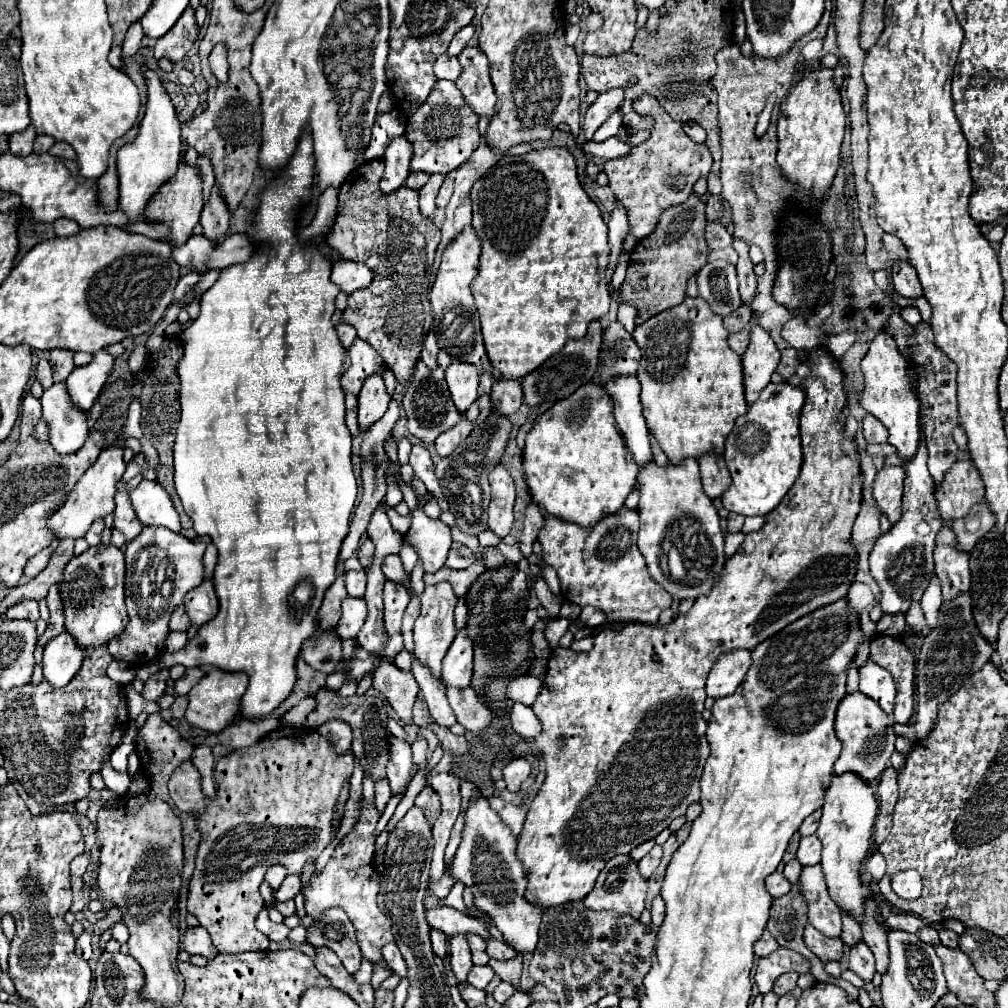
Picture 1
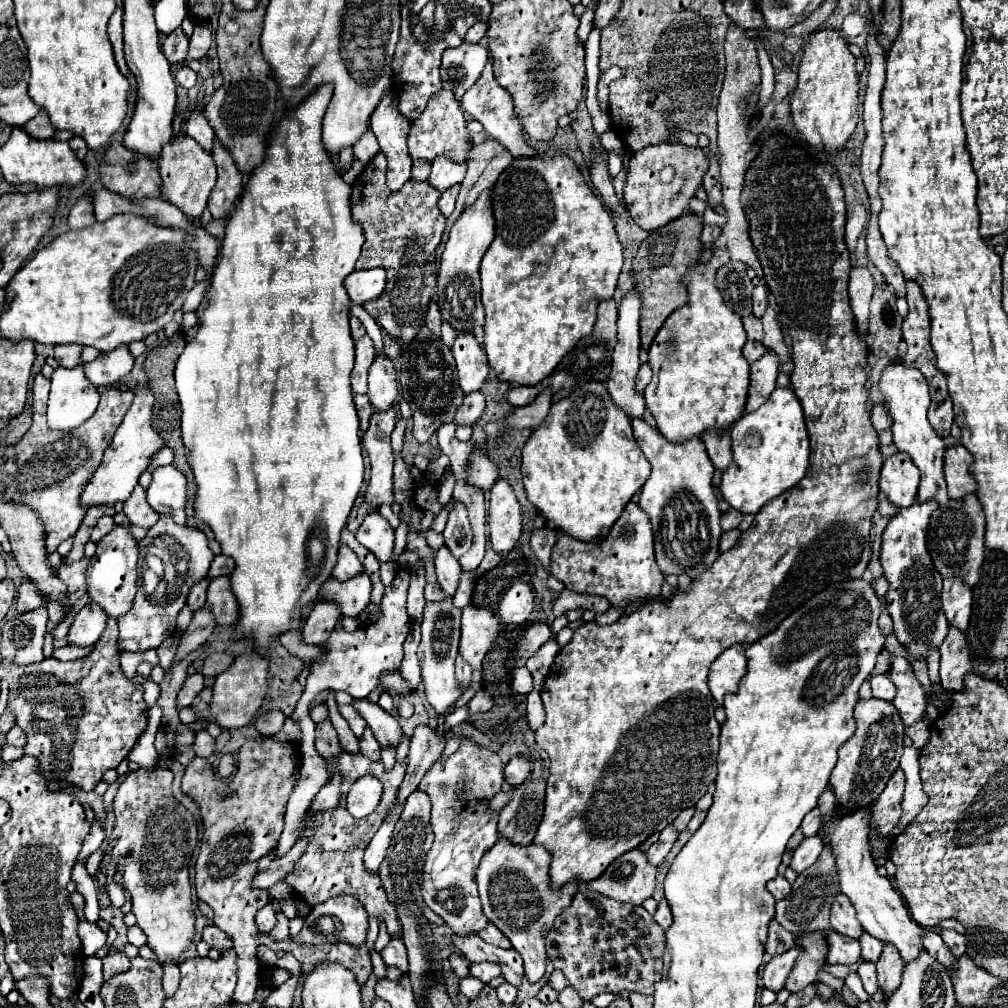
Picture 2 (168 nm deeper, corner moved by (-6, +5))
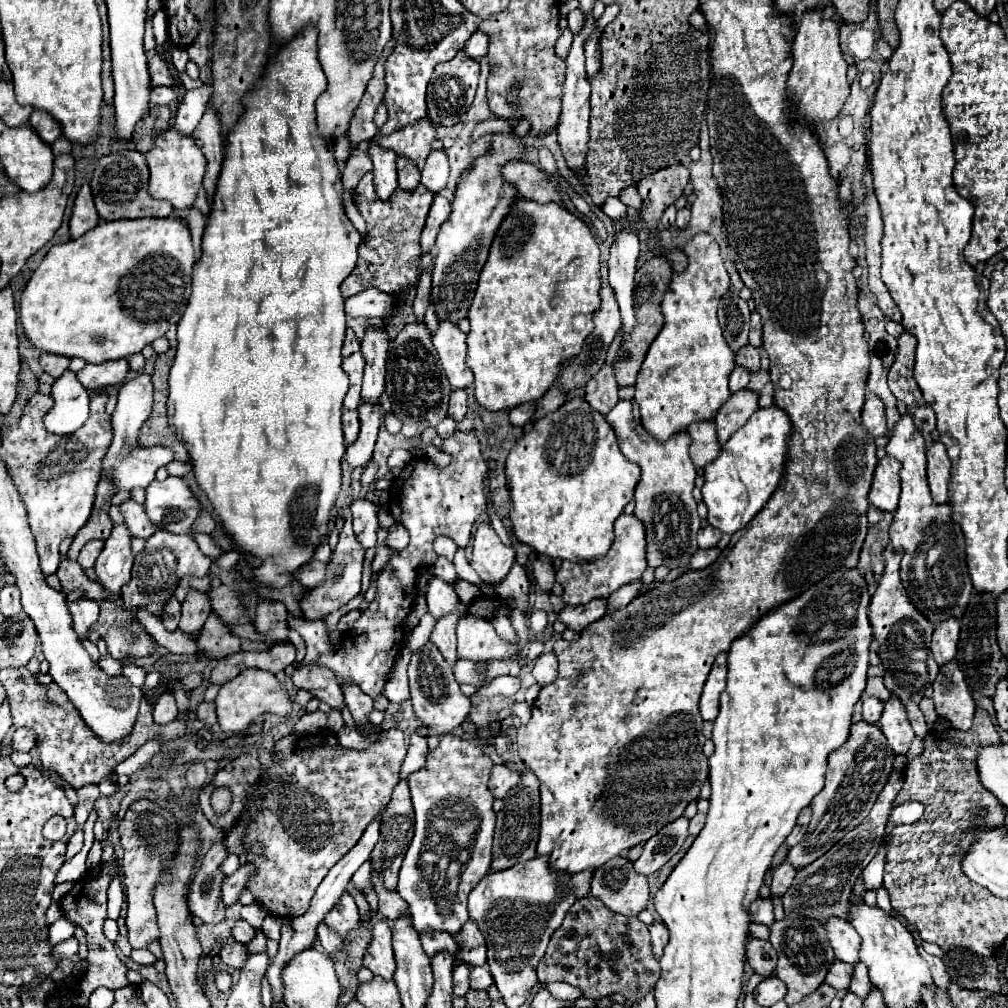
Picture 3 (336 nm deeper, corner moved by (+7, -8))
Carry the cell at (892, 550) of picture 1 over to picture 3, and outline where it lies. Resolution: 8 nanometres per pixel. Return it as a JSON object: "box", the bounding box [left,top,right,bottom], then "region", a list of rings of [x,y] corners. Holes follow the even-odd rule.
{"box":[868,546,938,704],"region":[[[886,546],[882,556],[884,556],[884,574],[872,596],[870,612],[868,612],[874,630],[874,640],[880,644],[876,652],[886,668],[884,670],[886,688],[892,694],[896,694],[902,702],[914,700],[918,704],[922,696],[932,696],[928,688],[932,686],[938,674],[938,664],[930,656],[930,636],[934,626],[930,624],[930,620],[926,620],[922,612],[914,608],[912,600],[906,596],[906,590],[902,588],[902,580],[900,580],[902,552]]]}

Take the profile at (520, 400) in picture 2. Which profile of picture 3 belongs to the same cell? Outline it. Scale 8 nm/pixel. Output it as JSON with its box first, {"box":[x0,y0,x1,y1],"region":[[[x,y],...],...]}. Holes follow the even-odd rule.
{"box":[510,402,536,426],"region":[[[530,402],[530,404],[520,404],[520,406],[512,408],[512,410],[510,410],[510,422],[512,422],[514,426],[524,426],[528,420],[532,420],[534,408],[536,408],[534,402]]]}

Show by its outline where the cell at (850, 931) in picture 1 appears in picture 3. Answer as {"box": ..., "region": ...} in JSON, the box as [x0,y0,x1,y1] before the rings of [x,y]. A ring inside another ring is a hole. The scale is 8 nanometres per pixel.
{"box":[850,962,870,998],"region":[[[858,962],[858,964],[854,966],[854,974],[852,974],[852,982],[850,982],[850,992],[854,992],[854,994],[860,996],[860,998],[866,998],[868,990],[870,990],[868,968],[866,968],[862,962]]]}

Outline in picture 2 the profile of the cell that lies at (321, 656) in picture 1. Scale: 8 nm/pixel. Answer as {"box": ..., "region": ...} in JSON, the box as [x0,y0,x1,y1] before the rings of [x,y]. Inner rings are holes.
{"box":[279,629,321,661],"region":[[[301,629],[285,631],[283,635],[279,635],[279,641],[281,641],[283,647],[287,647],[299,659],[311,659],[311,661],[315,661],[319,657],[319,653],[321,653],[321,647],[317,647],[317,645],[305,645],[301,641]]]}

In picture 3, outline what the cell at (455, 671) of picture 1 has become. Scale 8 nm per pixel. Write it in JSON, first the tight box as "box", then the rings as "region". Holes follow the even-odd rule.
{"box":[456,614,514,660],"region":[[[470,614],[462,616],[456,628],[458,634],[458,658],[460,660],[490,660],[490,658],[508,658],[514,654],[514,648],[500,640],[492,624],[474,618]]]}

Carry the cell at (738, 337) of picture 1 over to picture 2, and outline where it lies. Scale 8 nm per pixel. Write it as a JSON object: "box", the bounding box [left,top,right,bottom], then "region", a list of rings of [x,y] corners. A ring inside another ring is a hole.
{"box":[743,341,765,363],"region":[[[747,341],[745,347],[743,347],[743,357],[745,357],[749,363],[761,359],[763,353],[765,353],[765,347],[763,347],[761,343],[757,343],[757,341]]]}

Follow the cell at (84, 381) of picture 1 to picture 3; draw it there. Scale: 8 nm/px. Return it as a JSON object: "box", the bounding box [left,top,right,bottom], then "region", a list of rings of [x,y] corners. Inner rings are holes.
{"box":[76,360,128,390],"region":[[[110,360],[106,364],[86,364],[80,372],[76,372],[78,380],[86,390],[102,390],[106,386],[122,384],[128,374],[128,362]]]}

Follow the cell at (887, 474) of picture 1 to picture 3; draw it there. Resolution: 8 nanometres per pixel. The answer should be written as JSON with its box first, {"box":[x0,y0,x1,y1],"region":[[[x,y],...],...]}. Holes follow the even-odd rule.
{"box":[870,456,902,514],"region":[[[886,456],[878,462],[876,472],[874,472],[874,480],[872,480],[872,488],[870,488],[870,504],[874,504],[876,508],[880,508],[886,514],[894,514],[898,508],[898,498],[900,498],[900,478],[898,478],[898,470],[902,468],[902,464],[892,458]]]}

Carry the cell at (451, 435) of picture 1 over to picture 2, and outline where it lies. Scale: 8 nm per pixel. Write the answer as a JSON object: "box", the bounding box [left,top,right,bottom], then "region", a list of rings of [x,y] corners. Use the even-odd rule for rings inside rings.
{"box":[455,391,485,425],"region":[[[471,391],[465,395],[461,407],[457,409],[455,423],[457,425],[475,425],[475,421],[481,417],[485,409],[485,397],[481,391]]]}

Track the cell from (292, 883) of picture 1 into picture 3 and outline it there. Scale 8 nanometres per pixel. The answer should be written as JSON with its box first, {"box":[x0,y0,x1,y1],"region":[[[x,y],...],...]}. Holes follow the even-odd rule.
{"box":[222,864,254,906],"region":[[[242,864],[232,876],[226,878],[224,882],[224,888],[222,888],[222,900],[226,902],[226,906],[232,906],[240,900],[242,892],[246,890],[246,884],[250,882],[248,878],[252,876],[254,868],[250,864]]]}

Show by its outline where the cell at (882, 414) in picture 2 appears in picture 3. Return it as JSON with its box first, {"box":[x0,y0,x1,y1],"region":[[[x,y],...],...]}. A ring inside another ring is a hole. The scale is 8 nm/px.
{"box":[862,394,888,436],"region":[[[868,394],[866,402],[864,402],[864,408],[862,408],[862,428],[870,436],[884,436],[888,432],[884,404],[874,394]]]}

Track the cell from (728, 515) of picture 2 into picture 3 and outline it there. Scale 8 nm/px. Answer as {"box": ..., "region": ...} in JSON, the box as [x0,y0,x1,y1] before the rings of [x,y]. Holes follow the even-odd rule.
{"box":[698,526,722,548],"region":[[[706,526],[698,532],[698,546],[700,548],[714,548],[720,538],[722,538],[722,532],[718,532],[718,528]]]}

